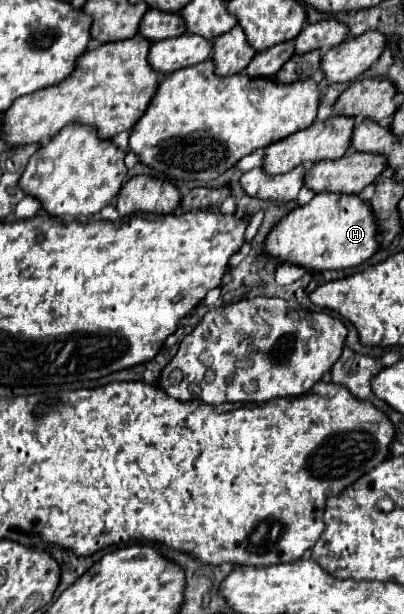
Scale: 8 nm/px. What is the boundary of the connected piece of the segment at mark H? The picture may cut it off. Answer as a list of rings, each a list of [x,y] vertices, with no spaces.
[[[319,193],[315,195],[307,205],[295,207],[285,219],[281,219],[281,225],[277,225],[271,235],[267,237],[265,251],[285,263],[295,263],[313,271],[325,271],[325,269],[347,269],[355,267],[369,257],[375,255],[379,249],[377,241],[377,221],[375,213],[369,205],[369,201],[363,201],[359,195],[343,195],[343,193]]]

